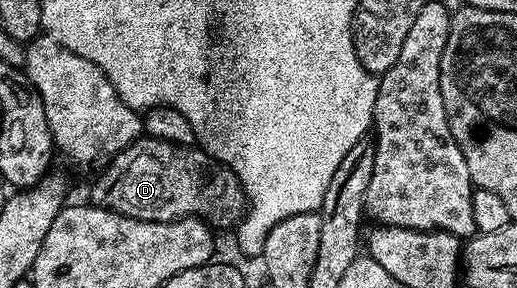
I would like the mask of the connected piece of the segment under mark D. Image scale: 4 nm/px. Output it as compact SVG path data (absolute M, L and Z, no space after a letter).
M141 135L134 143L130 143L120 153L112 156L112 160L99 170L96 182L92 185L91 204L121 213L143 221L177 221L179 217L199 217L208 222L213 230L231 230L240 224L246 212L244 187L240 180L221 161L216 161L199 147L175 145L162 139L154 139Z

